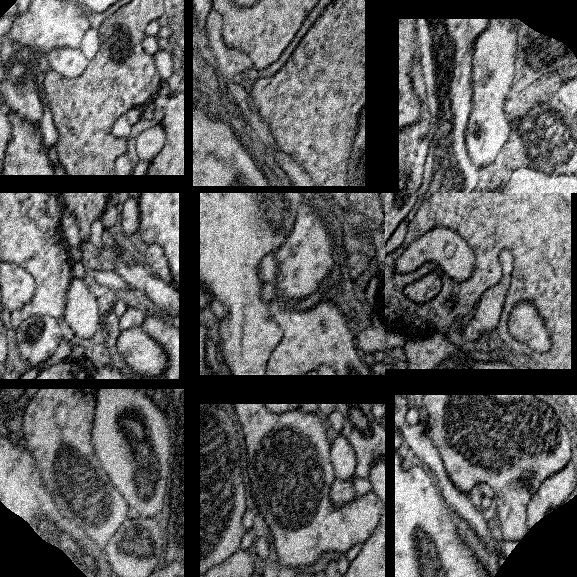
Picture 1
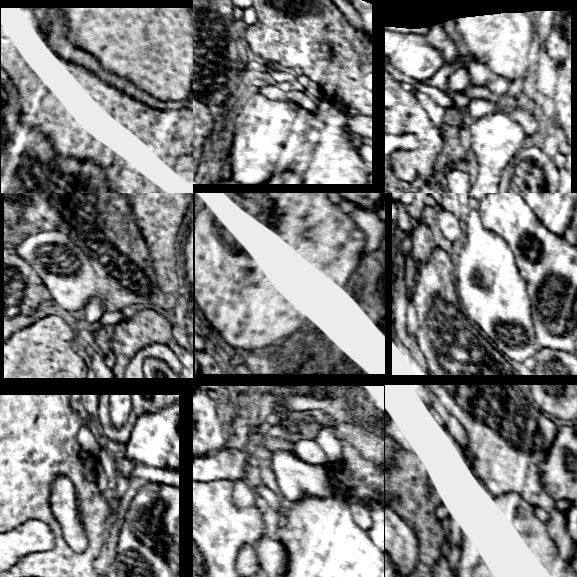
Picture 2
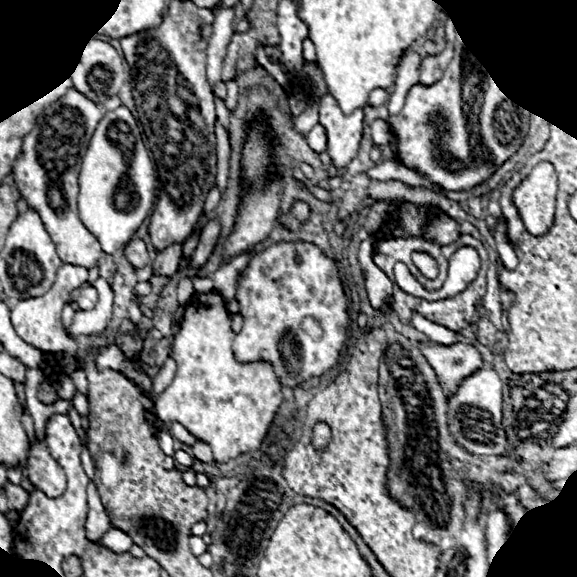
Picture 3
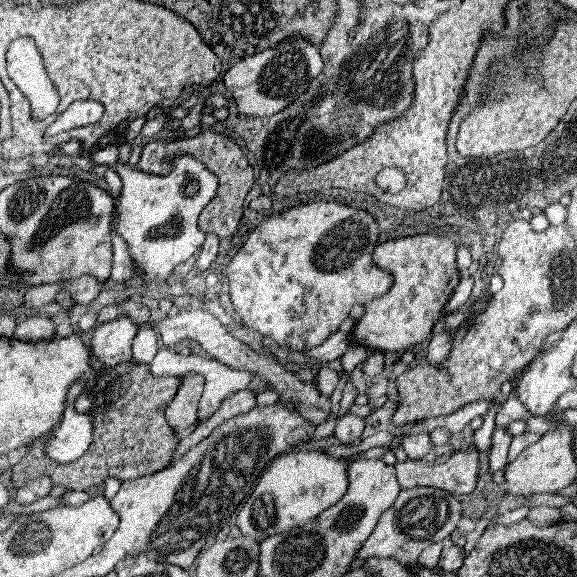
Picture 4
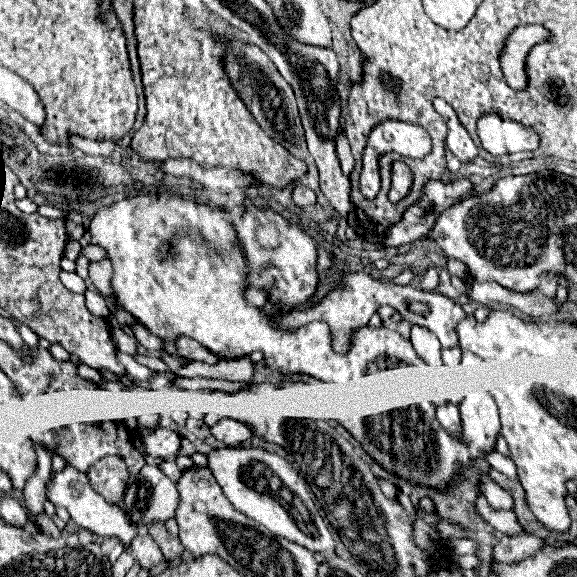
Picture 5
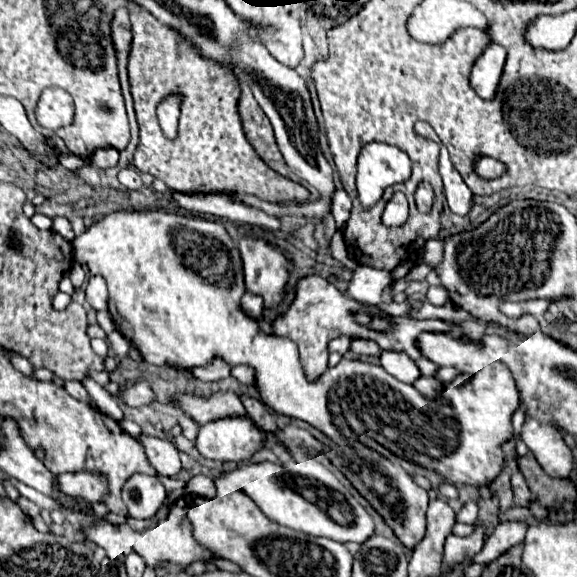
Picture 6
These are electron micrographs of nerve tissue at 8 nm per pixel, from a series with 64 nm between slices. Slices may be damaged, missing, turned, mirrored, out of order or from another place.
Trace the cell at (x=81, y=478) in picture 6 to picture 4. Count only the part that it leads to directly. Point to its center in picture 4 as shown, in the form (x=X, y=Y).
(x=457, y=476)

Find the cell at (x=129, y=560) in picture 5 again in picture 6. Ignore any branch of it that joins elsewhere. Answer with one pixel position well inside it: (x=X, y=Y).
(x=135, y=564)

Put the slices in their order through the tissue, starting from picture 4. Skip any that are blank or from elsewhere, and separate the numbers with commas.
4, 2, 3, 5, 1, 6

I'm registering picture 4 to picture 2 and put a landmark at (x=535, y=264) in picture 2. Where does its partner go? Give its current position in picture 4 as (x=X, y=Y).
(x=336, y=528)

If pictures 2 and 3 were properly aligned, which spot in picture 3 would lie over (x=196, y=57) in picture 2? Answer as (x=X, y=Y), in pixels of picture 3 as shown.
(x=267, y=513)

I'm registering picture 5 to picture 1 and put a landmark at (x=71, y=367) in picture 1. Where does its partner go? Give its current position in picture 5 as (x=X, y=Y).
(x=191, y=479)

